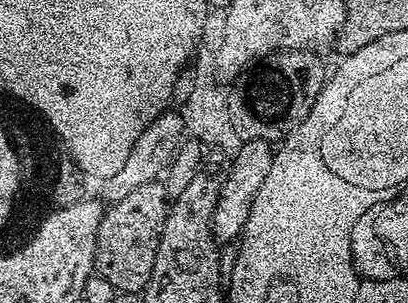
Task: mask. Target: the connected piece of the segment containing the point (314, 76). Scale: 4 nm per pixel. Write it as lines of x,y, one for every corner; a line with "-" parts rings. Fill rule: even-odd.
282,48
269,52
260,60
244,67
228,85
231,125
238,141
284,141
307,114
317,107
317,99
327,79
327,68
316,52

